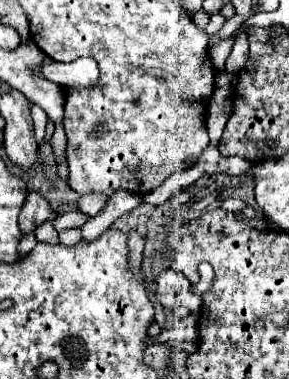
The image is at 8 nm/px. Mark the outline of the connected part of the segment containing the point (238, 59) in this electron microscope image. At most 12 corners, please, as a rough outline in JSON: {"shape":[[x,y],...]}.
{"shape":[[243,30],[235,42],[225,70],[241,70],[247,58],[247,38]]}

